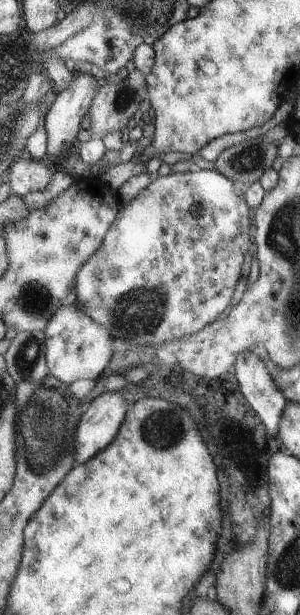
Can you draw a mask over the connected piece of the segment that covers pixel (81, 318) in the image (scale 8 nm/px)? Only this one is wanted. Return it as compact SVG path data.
M76 304L64 306L50 318L45 335L45 360L48 375L57 382L71 384L77 380L91 379L97 377L107 368L112 351L110 344L113 341L109 333L88 319L84 313L76 309Z

